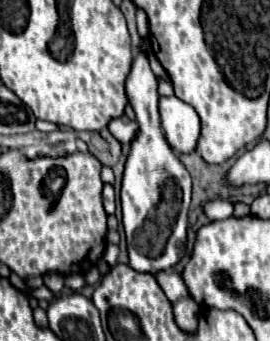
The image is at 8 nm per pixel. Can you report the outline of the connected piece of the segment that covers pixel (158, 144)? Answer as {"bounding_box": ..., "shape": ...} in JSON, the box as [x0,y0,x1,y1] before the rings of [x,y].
{"bounding_box":[121,53,191,273],"shape":[[[141,53],[133,59],[125,91],[135,111],[139,131],[131,143],[121,183],[122,224],[125,225],[131,267],[143,273],[157,273],[161,269],[171,269],[183,255],[179,243],[187,239],[191,177],[163,135],[157,111],[157,77],[151,73],[147,57]]]}

